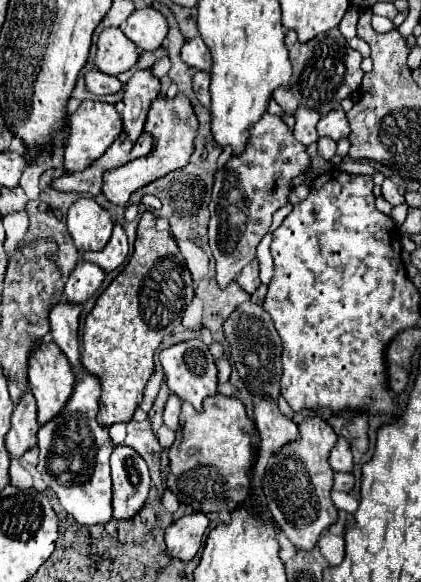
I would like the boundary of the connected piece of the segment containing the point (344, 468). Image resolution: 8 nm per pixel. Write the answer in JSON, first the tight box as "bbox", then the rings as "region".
{"bbox":[330,438,354,472],"region":[[[338,438],[338,444],[330,452],[330,466],[334,472],[352,472],[354,460],[352,460],[352,452],[346,440]]]}

